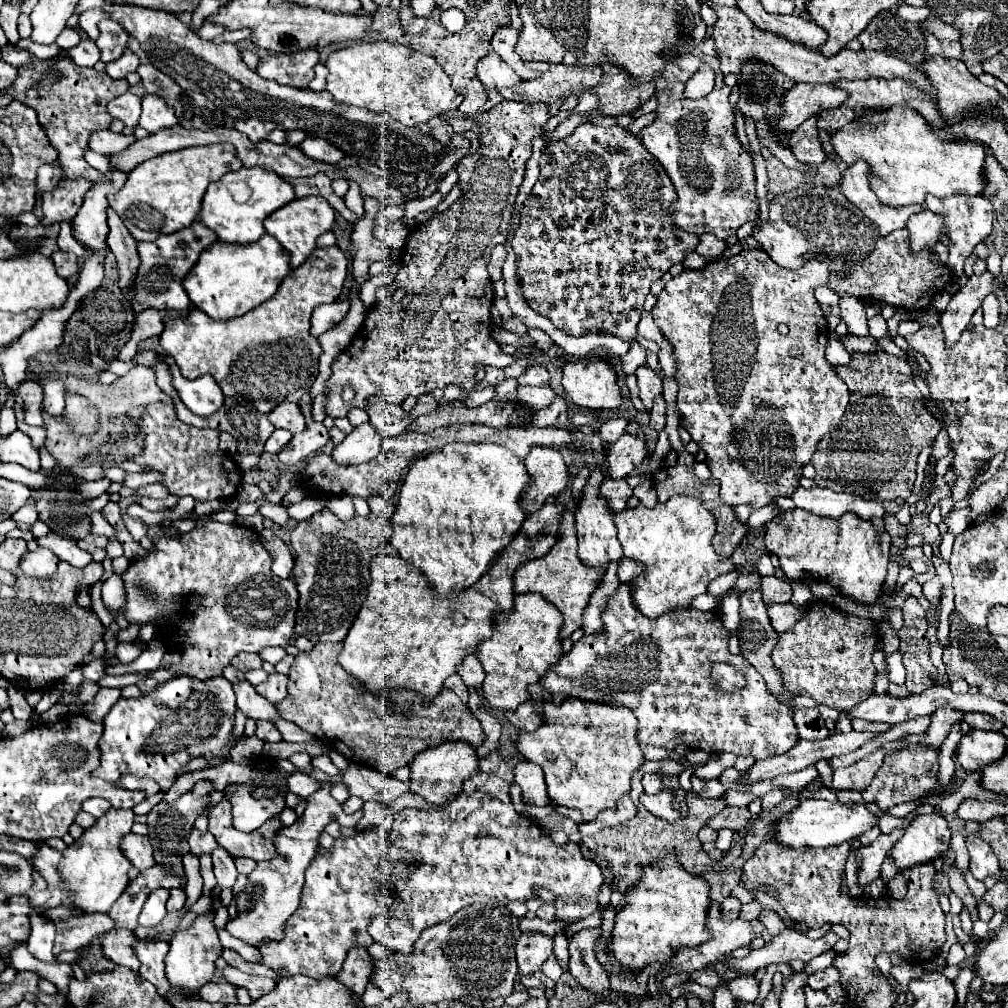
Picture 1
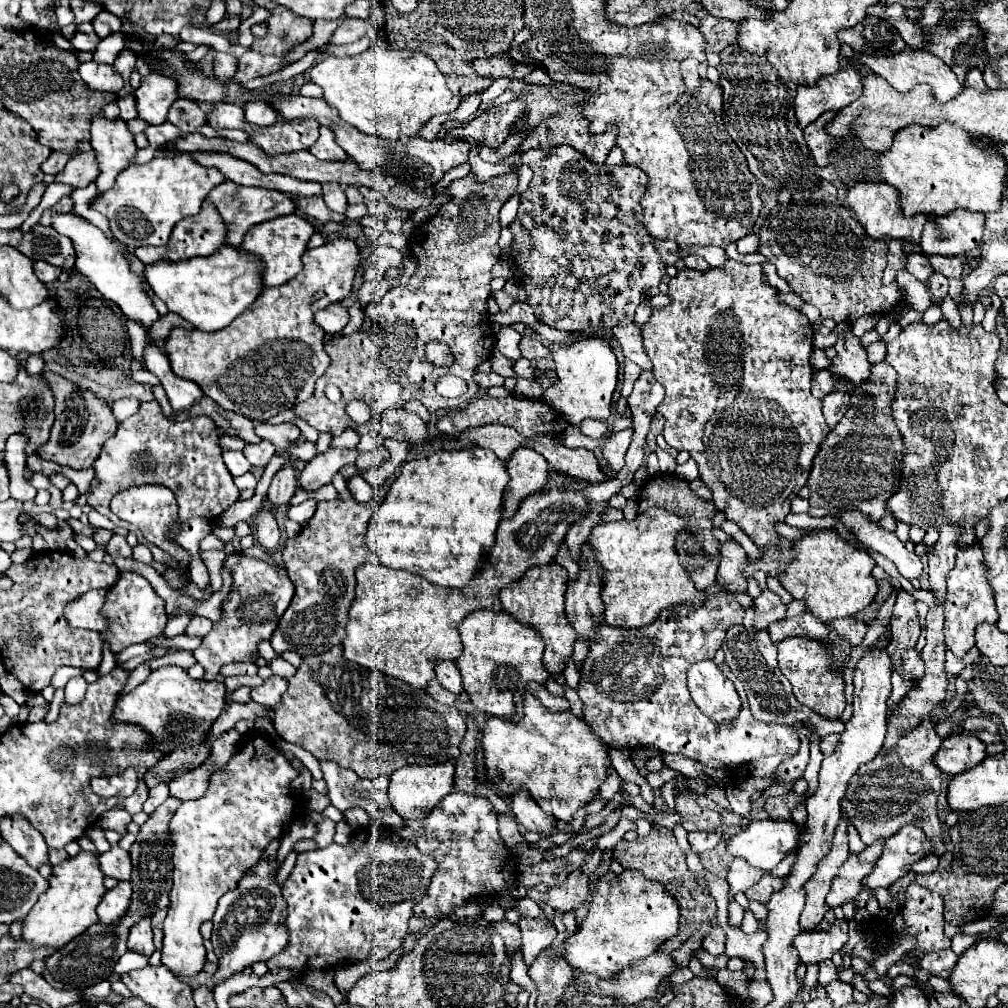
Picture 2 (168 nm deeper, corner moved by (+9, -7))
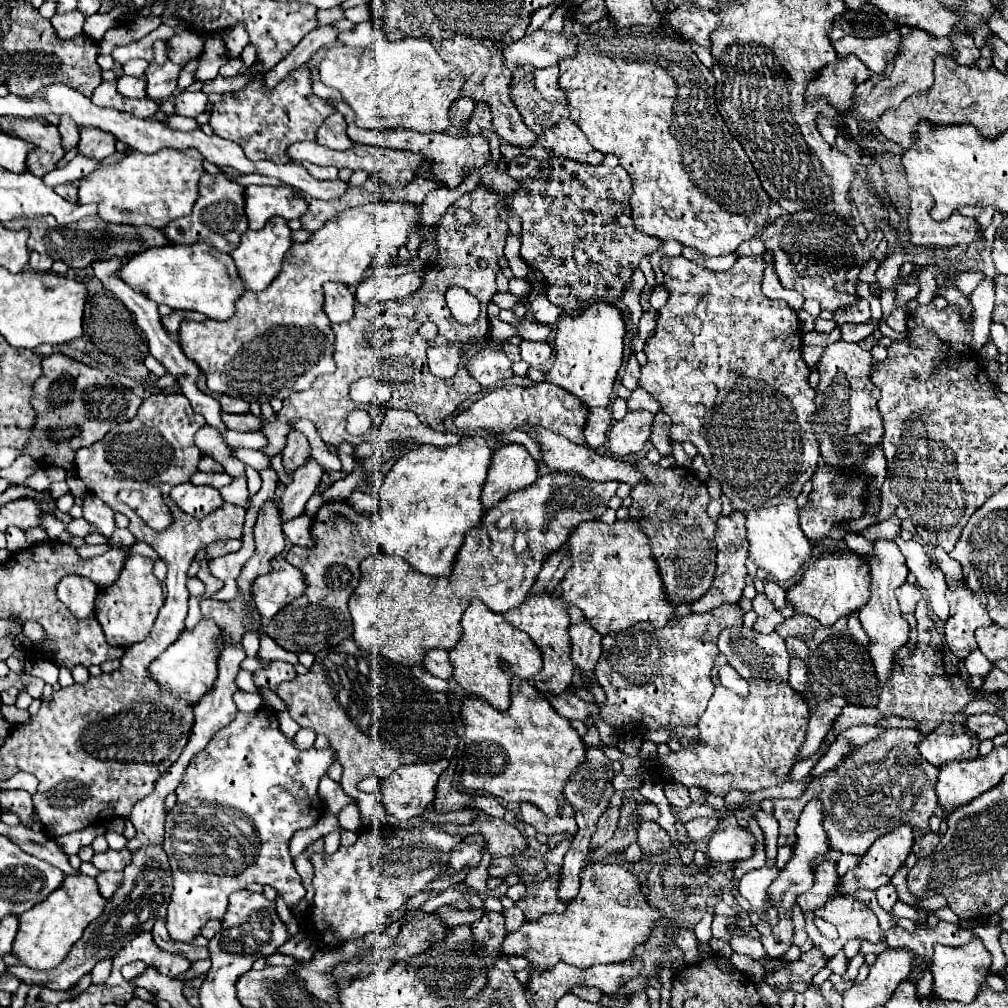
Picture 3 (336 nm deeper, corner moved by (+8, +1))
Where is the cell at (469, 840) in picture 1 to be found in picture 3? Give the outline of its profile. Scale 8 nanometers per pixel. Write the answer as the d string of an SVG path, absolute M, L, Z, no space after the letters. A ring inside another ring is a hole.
M474 834L474 836L466 836L452 852L450 852L450 862L448 862L448 868L450 872L458 872L462 866L472 866L476 868L480 864L480 858L482 858L482 848L484 848L486 840L484 836L480 834Z

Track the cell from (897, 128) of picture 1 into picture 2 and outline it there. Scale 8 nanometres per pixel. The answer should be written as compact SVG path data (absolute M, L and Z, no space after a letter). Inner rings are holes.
M947 122L935 128L905 126L893 136L893 146L873 158L873 170L879 180L899 190L901 212L907 218L917 212L949 214L955 208L995 212L1005 196L1007 166L995 150L979 150L975 140L963 128Z

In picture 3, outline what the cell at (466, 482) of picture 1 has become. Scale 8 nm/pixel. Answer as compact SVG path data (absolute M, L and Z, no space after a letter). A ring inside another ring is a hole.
M466 436L460 438L458 444L438 448L432 444L416 446L402 454L402 458L388 470L384 482L380 484L376 498L378 498L378 514L372 516L370 526L370 540L378 544L388 556L404 558L412 568L428 576L450 576L452 562L464 544L464 534L480 524L484 514L480 494L486 480L486 472L490 468L492 450L482 436Z

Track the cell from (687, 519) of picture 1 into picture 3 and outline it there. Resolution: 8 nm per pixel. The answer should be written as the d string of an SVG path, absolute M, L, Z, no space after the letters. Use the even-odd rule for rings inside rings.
M600 520L582 522L574 528L566 546L568 556L572 558L572 568L558 584L560 590L554 592L554 598L578 606L590 626L602 636L622 632L636 622L666 626L666 622L674 618L676 604L668 602L664 596L662 578L652 558L648 538L636 520L614 522L612 526Z

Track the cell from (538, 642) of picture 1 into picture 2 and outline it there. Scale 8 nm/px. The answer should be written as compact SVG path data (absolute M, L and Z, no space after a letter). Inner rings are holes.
M505 610L471 612L459 624L459 634L463 654L457 658L457 668L463 676L463 688L477 710L499 718L511 718L515 714L515 690L527 682L545 684L549 680L545 666L541 666L545 646L545 642L541 642L541 634L533 634L529 626L521 626L521 622L517 622L517 618L509 618Z

